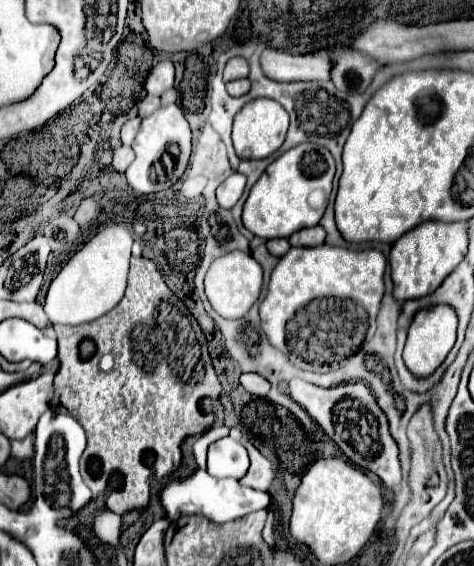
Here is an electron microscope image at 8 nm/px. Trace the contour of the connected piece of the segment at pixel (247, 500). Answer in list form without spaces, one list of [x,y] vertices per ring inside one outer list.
[[[196,469],[184,479],[168,481],[160,493],[160,503],[170,521],[176,521],[180,515],[203,515],[210,521],[222,524],[244,517],[258,509],[268,509],[270,495],[264,491],[256,491],[238,483],[238,479],[212,479],[204,469]]]

